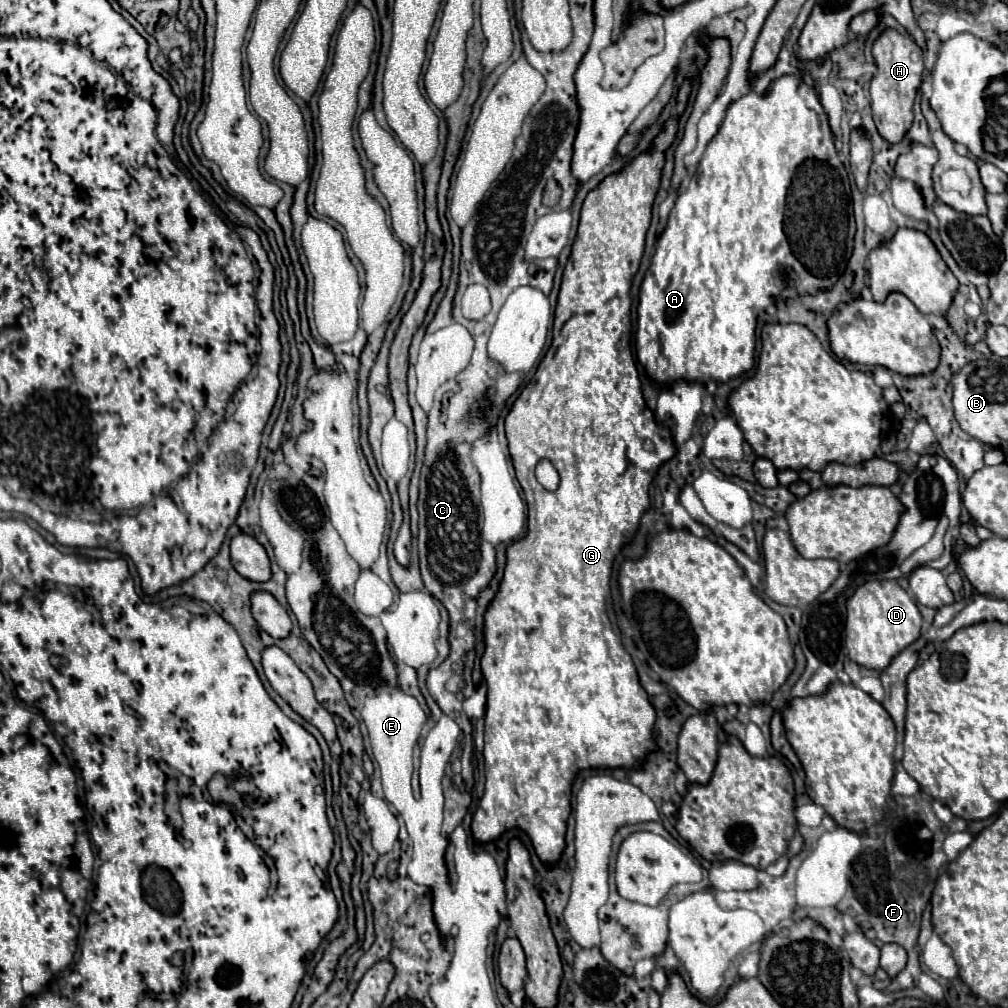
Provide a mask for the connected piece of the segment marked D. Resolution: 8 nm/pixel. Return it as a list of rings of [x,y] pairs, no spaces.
[[[865,582],[847,600],[847,650],[849,658],[869,670],[885,670],[897,652],[913,644],[921,634],[921,614],[909,594],[895,582]]]

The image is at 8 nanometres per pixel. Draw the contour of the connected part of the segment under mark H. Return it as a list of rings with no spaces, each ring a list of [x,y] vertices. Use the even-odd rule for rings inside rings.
[[[889,28],[875,40],[873,58],[879,68],[879,72],[877,72],[877,76],[873,76],[871,88],[869,88],[873,122],[885,142],[897,144],[903,140],[903,136],[907,134],[907,130],[913,124],[913,102],[915,102],[917,90],[923,82],[923,52],[911,36],[903,36],[903,34],[895,32],[893,28]]]

